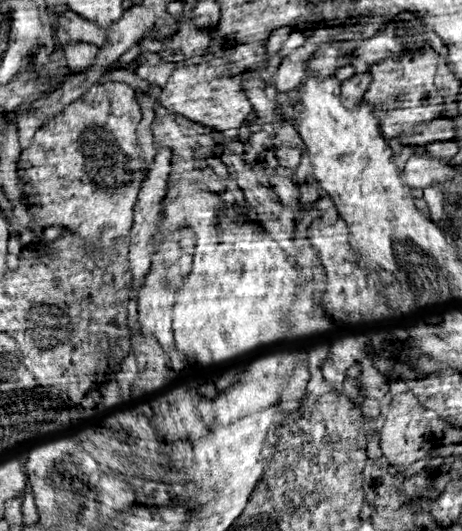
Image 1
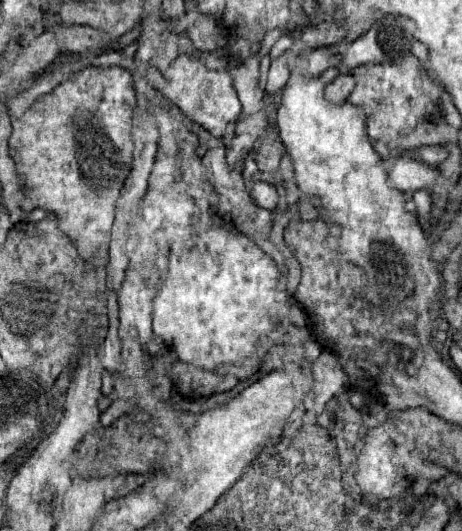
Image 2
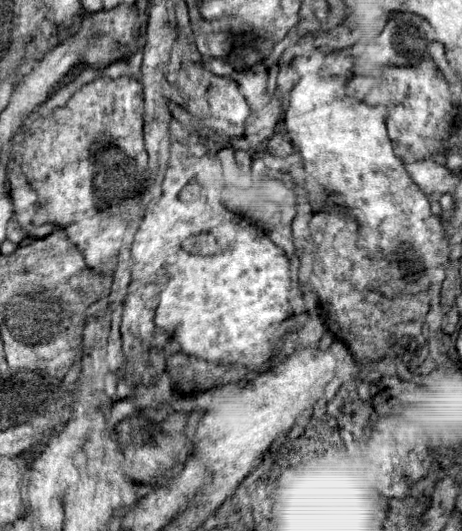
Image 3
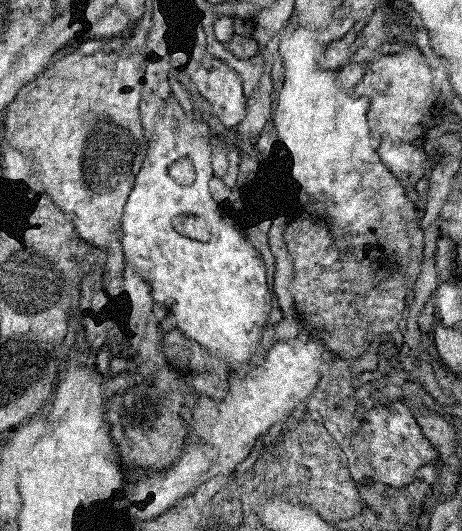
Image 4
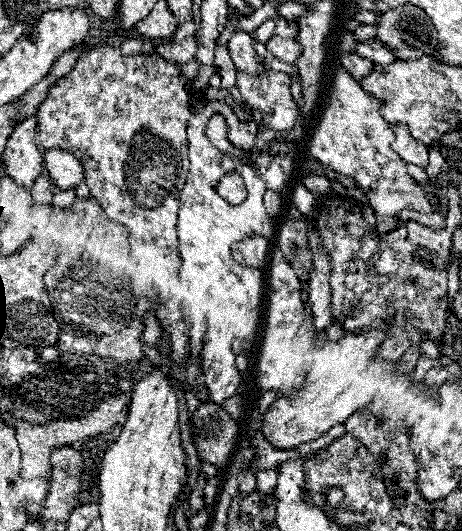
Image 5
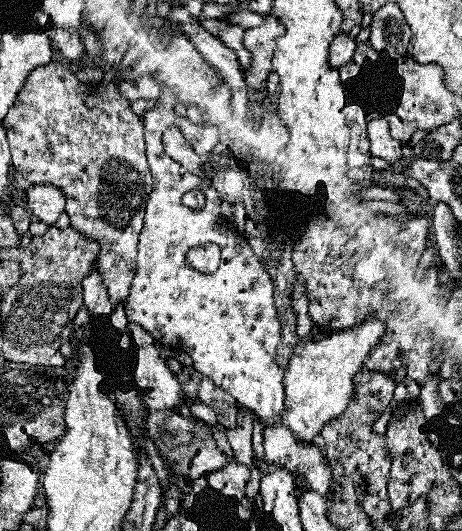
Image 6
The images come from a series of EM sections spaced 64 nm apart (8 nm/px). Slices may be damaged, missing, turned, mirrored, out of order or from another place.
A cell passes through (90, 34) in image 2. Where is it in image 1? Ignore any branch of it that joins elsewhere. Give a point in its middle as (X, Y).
(79, 57)

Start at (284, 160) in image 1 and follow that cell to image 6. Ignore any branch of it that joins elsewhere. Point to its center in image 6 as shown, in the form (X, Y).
(271, 134)

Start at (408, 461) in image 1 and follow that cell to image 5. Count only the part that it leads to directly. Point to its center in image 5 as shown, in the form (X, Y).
(444, 459)

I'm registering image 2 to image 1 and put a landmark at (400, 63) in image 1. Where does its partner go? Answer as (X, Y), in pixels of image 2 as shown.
(380, 66)

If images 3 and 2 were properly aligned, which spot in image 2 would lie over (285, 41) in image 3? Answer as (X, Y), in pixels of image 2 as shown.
(275, 34)

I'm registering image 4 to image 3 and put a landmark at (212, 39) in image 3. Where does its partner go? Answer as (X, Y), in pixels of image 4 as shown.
(216, 22)

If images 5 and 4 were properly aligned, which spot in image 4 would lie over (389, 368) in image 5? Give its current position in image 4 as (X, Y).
(354, 364)

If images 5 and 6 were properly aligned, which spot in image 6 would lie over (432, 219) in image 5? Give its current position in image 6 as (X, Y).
(402, 218)

